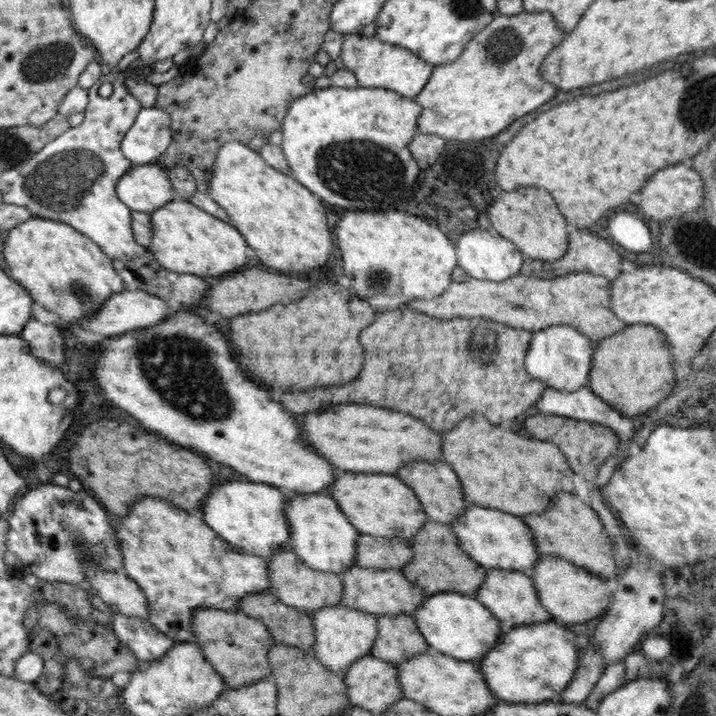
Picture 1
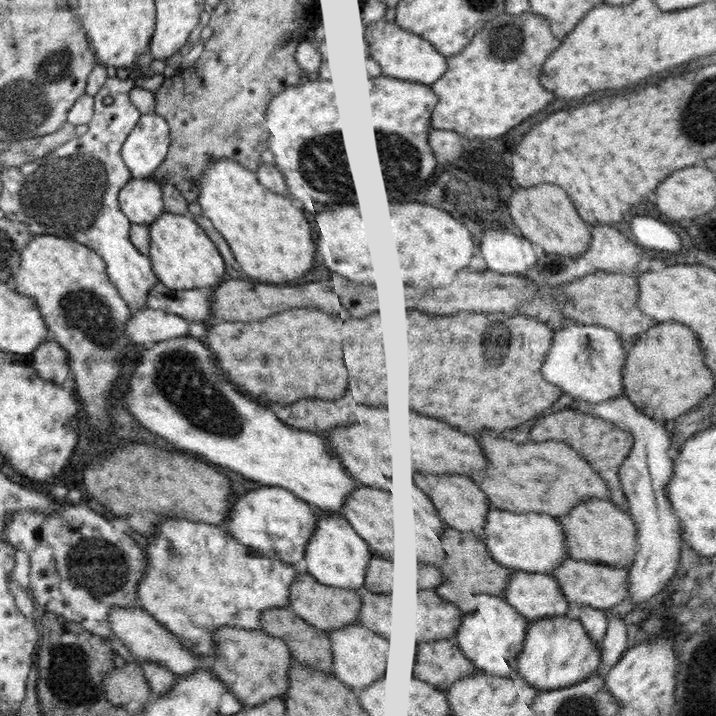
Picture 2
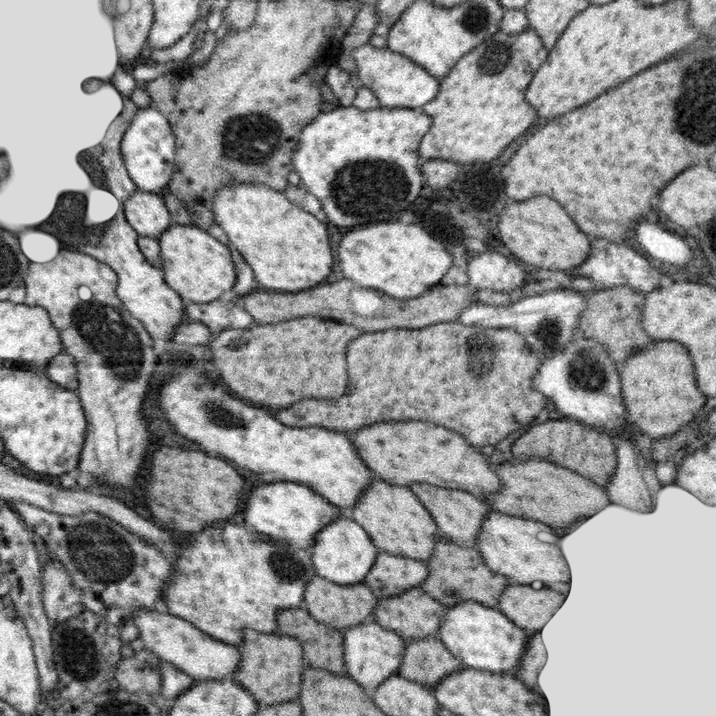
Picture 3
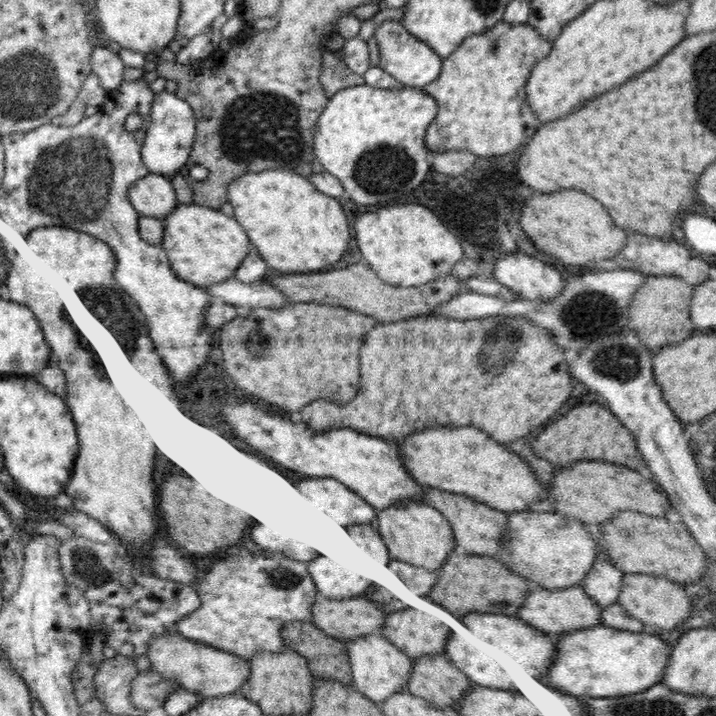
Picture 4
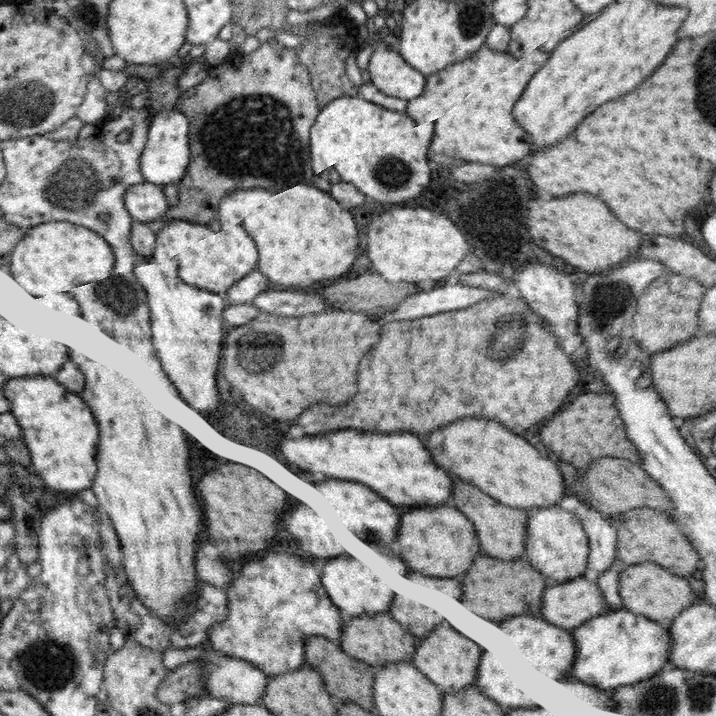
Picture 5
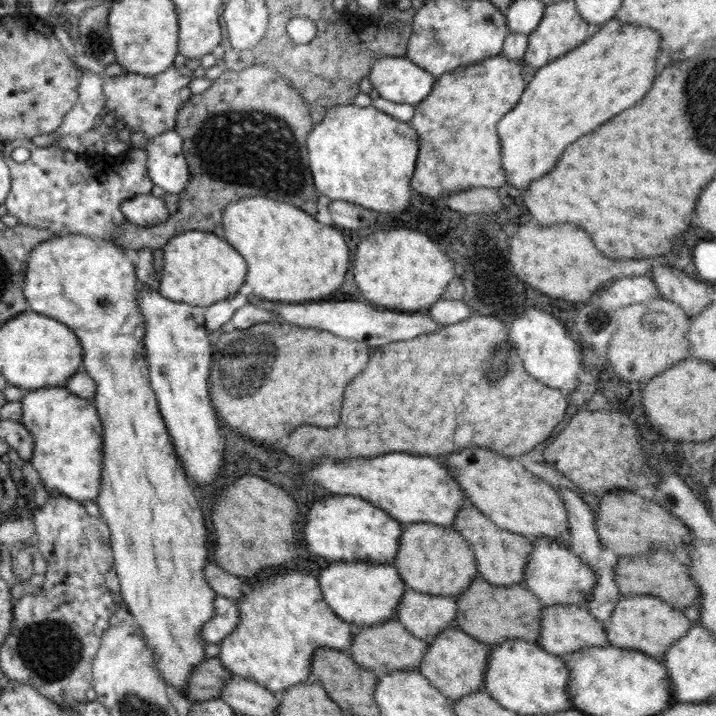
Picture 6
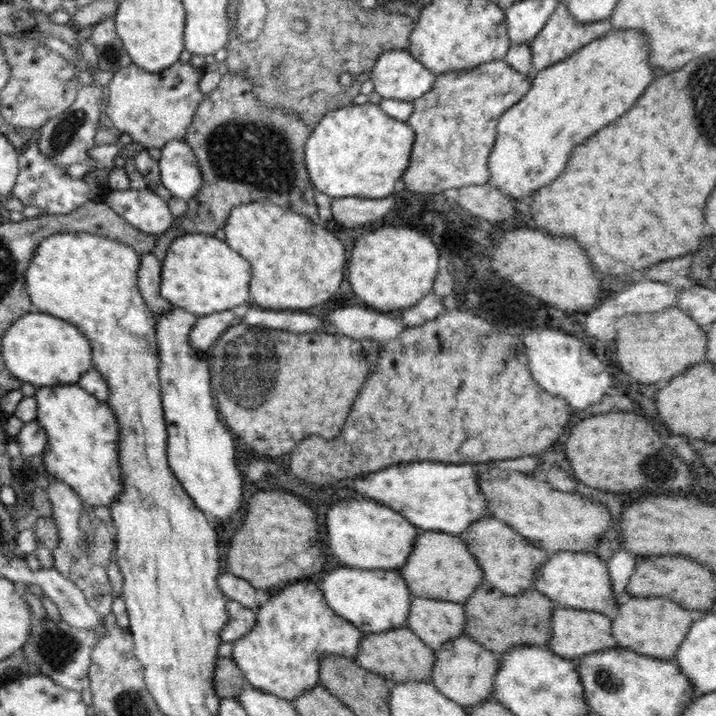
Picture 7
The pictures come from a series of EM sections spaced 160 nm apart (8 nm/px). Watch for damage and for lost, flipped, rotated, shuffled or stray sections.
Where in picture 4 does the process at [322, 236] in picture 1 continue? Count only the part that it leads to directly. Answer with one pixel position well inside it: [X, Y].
[298, 229]

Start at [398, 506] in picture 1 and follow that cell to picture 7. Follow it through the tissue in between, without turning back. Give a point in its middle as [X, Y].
[440, 568]

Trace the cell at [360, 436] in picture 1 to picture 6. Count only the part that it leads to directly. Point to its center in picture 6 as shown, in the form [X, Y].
[505, 492]

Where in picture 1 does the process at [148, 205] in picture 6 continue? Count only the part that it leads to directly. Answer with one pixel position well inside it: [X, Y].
[146, 187]

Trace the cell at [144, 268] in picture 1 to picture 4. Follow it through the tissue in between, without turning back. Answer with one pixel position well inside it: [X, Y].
[256, 295]

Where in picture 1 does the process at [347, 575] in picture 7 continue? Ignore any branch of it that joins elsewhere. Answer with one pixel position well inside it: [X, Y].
[320, 535]

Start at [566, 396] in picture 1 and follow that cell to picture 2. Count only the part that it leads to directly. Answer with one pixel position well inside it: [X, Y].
[644, 475]

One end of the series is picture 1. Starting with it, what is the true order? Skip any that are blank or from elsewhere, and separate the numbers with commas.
1, 2, 3, 4, 5, 6, 7

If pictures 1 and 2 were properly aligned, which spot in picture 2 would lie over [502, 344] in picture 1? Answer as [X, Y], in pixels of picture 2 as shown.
[513, 337]

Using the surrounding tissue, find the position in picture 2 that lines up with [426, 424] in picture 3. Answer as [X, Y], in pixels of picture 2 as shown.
[440, 420]

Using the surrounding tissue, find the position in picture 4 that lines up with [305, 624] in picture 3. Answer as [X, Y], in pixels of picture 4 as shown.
[298, 626]

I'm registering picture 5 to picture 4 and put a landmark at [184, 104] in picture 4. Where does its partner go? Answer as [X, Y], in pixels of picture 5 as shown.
[183, 110]

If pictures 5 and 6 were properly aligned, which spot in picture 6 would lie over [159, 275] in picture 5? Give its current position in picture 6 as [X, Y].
[146, 290]

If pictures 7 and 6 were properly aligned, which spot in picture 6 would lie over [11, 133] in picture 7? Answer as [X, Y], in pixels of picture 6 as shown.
[5, 138]

